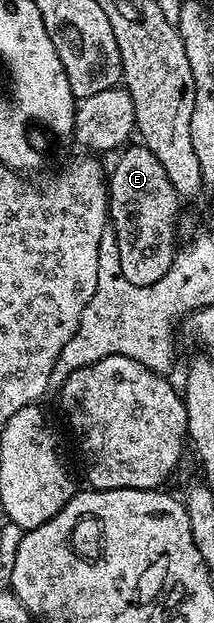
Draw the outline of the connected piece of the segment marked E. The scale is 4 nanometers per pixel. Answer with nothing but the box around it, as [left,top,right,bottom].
[107,143,179,287]

